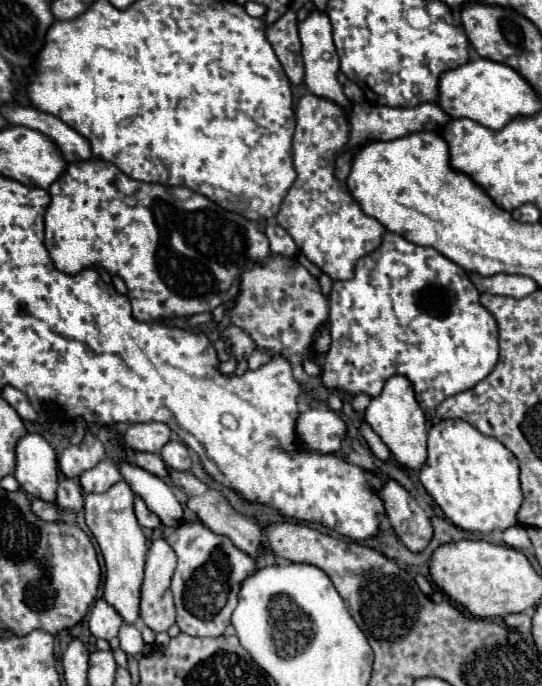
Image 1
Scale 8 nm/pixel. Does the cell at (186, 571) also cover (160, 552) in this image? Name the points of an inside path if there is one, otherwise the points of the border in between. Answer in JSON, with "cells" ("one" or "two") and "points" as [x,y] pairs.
{"cells":"two","points":[[166,537],[167,542],[170,544],[170,547],[172,547],[177,557],[177,567],[174,571],[171,580],[173,602],[177,613],[175,623]]}

